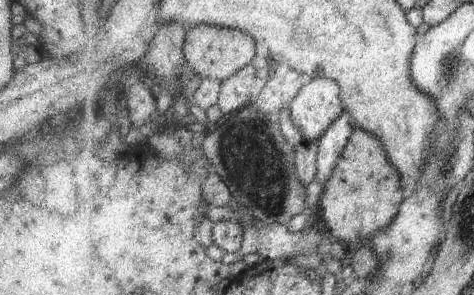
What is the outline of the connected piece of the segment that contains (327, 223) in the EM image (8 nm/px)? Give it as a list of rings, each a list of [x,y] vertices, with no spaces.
[[[356,129],[335,166],[331,180],[324,186],[317,214],[320,224],[334,240],[352,248],[370,244],[375,232],[389,228],[399,214],[403,198],[407,197],[403,196],[399,172],[390,164],[382,142],[371,132]]]

